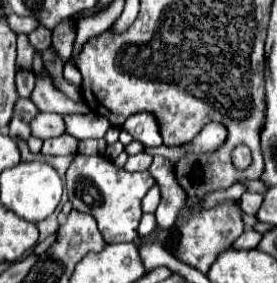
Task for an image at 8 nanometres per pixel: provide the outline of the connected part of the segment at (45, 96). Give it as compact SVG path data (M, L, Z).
M48 77L36 79L36 87L34 87L30 99L40 111L46 111L46 113L58 113L58 115L82 113L82 115L86 115L90 111L84 101L72 101L58 89L54 89L54 85Z

